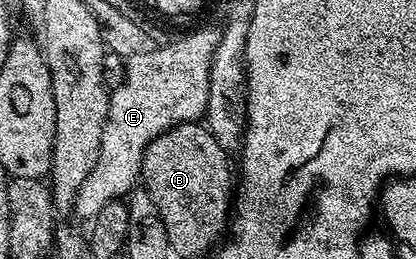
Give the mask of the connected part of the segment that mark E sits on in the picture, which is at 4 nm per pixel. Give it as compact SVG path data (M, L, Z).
M215 27L200 28L182 37L177 44L161 43L145 53L127 57L124 81L111 89L108 98L108 117L102 130L98 162L94 162L94 170L86 174L86 182L82 182L76 195L74 211L78 219L91 222L102 206L127 197L137 187L144 151L158 134L179 124L205 119L210 98L210 70L219 41L220 33Z

